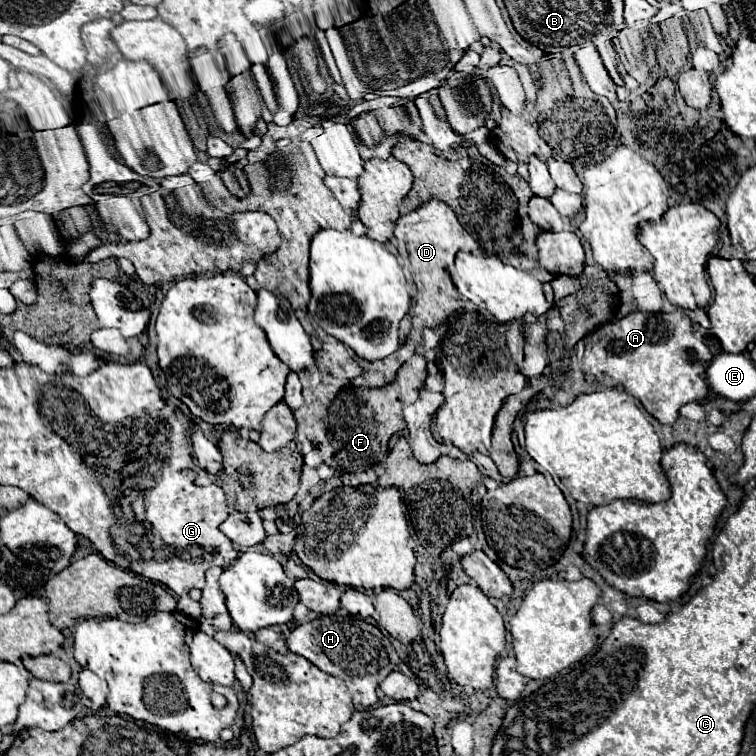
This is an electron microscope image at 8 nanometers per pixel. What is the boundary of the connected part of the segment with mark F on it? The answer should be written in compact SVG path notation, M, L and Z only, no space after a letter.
M418 351L398 369L394 383L386 387L344 387L330 405L330 427L326 439L322 441L322 445L318 445L324 455L324 463L340 473L358 473L380 463L388 453L388 439L406 427L402 409L418 399L418 393L424 387L427 375L426 361Z

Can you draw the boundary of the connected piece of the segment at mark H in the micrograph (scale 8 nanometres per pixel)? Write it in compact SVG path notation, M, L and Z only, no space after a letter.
M322 615L306 625L296 627L286 639L288 651L306 657L320 671L342 679L356 707L372 707L378 701L378 683L386 679L400 663L390 639L374 625L354 619L352 615Z

